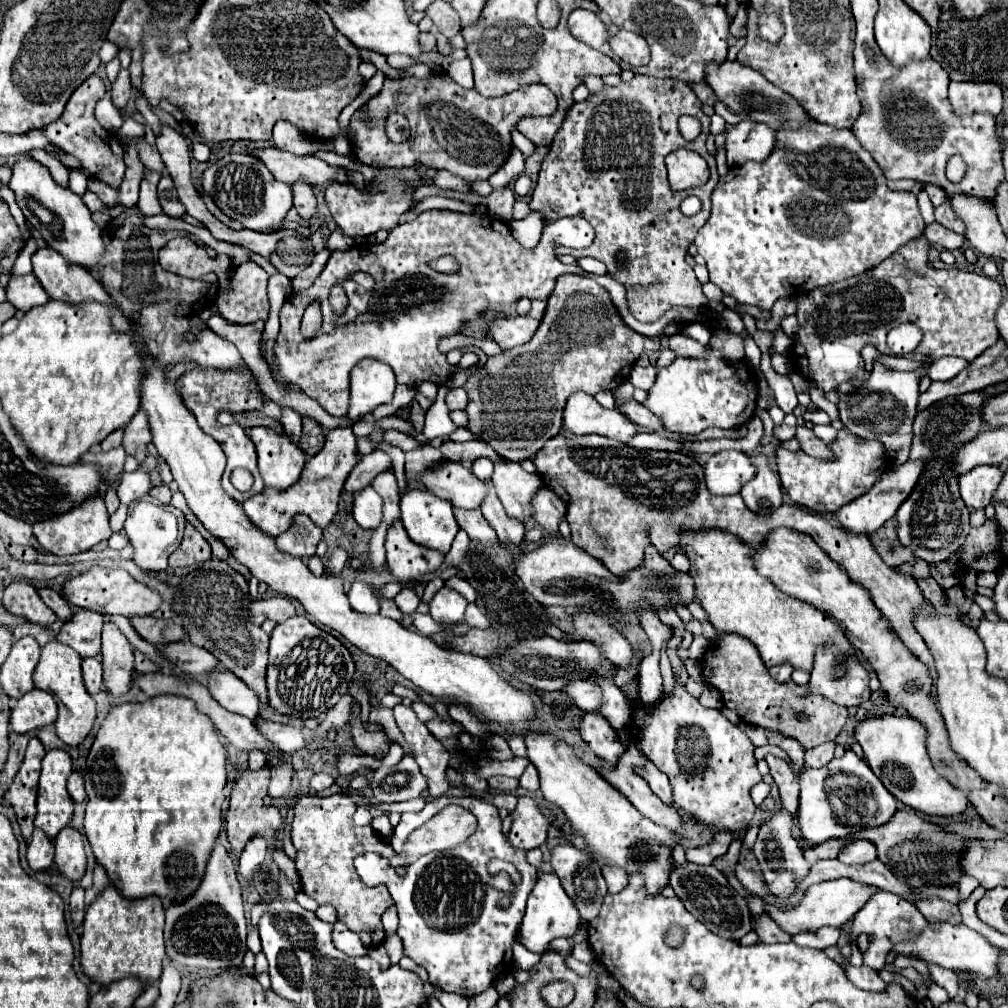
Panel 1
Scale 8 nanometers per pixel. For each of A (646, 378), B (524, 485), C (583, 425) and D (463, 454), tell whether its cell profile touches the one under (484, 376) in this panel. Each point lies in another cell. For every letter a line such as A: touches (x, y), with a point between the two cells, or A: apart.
A: touches (631, 371)
B: touches (512, 460)
C: touches (567, 399)
D: touches (491, 447)

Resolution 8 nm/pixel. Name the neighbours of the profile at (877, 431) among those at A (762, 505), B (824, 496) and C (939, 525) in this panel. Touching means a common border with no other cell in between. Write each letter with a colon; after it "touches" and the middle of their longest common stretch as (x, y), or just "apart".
A: apart
B: touches (874, 439)
C: touches (911, 436)

